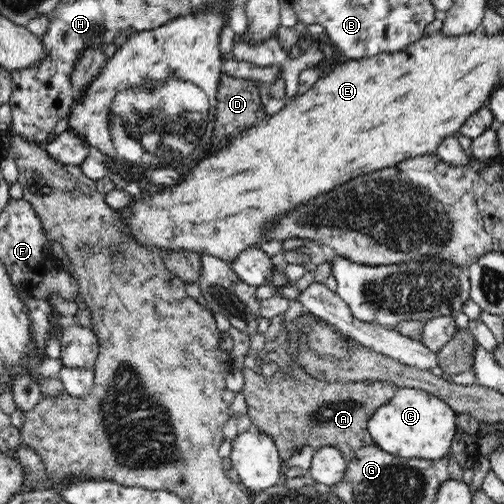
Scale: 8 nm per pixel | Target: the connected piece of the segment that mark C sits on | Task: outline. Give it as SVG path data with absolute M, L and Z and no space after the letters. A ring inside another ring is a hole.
M399 387L396 394L386 404L379 406L367 422L373 444L388 454L435 461L450 452L456 427L454 410L441 398L426 390L404 387Z

